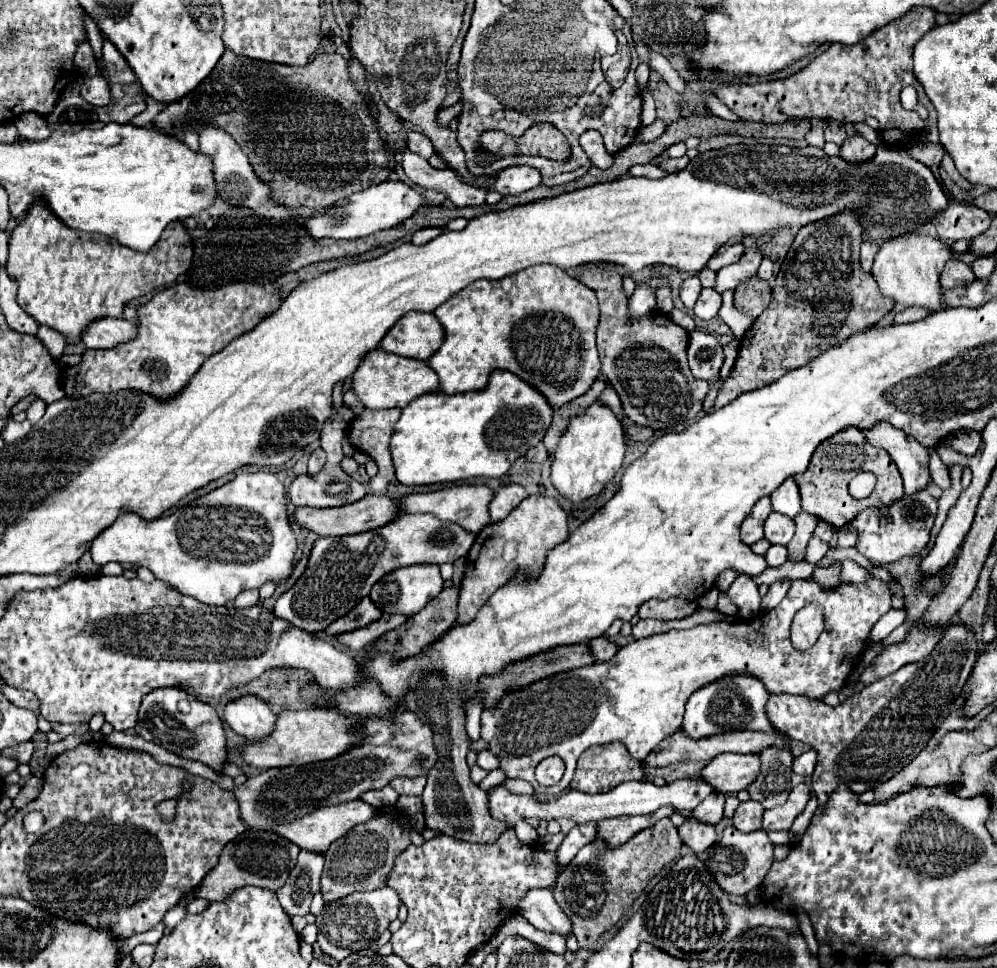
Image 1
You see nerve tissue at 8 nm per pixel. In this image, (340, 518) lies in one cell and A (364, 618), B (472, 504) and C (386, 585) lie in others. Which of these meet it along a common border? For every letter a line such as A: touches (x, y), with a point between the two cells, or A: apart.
A: apart
B: touches (396, 506)
C: apart

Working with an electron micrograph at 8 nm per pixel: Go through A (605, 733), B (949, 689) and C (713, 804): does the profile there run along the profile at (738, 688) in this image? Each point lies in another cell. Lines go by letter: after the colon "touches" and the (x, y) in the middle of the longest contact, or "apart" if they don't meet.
A: touches (722, 678)
B: touches (769, 718)
C: apart

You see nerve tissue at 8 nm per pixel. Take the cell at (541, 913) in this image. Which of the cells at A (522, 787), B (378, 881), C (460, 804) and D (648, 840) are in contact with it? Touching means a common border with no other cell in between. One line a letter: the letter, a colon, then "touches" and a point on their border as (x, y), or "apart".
A: apart
B: apart
C: apart
D: touches (563, 910)

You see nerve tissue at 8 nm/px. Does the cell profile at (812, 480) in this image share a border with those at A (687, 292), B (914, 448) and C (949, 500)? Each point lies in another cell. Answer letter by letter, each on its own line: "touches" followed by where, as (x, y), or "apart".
A: apart
B: touches (891, 459)
C: apart

